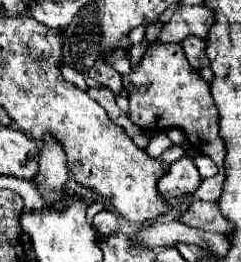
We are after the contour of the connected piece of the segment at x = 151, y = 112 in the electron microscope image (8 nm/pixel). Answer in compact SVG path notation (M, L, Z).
M149 41L139 65L131 67L131 73L121 75L121 79L123 79L123 89L127 91L127 97L129 97L129 119L137 127L141 127L147 133L179 127L185 133L189 145L197 153L213 159L213 163L219 167L219 173L215 177L203 179L201 185L187 195L187 199L217 201L225 181L225 169L223 169L225 145L219 137L217 111L209 93L209 83L201 79L197 69L193 69L187 63L187 57L183 55L183 47L177 43Z

